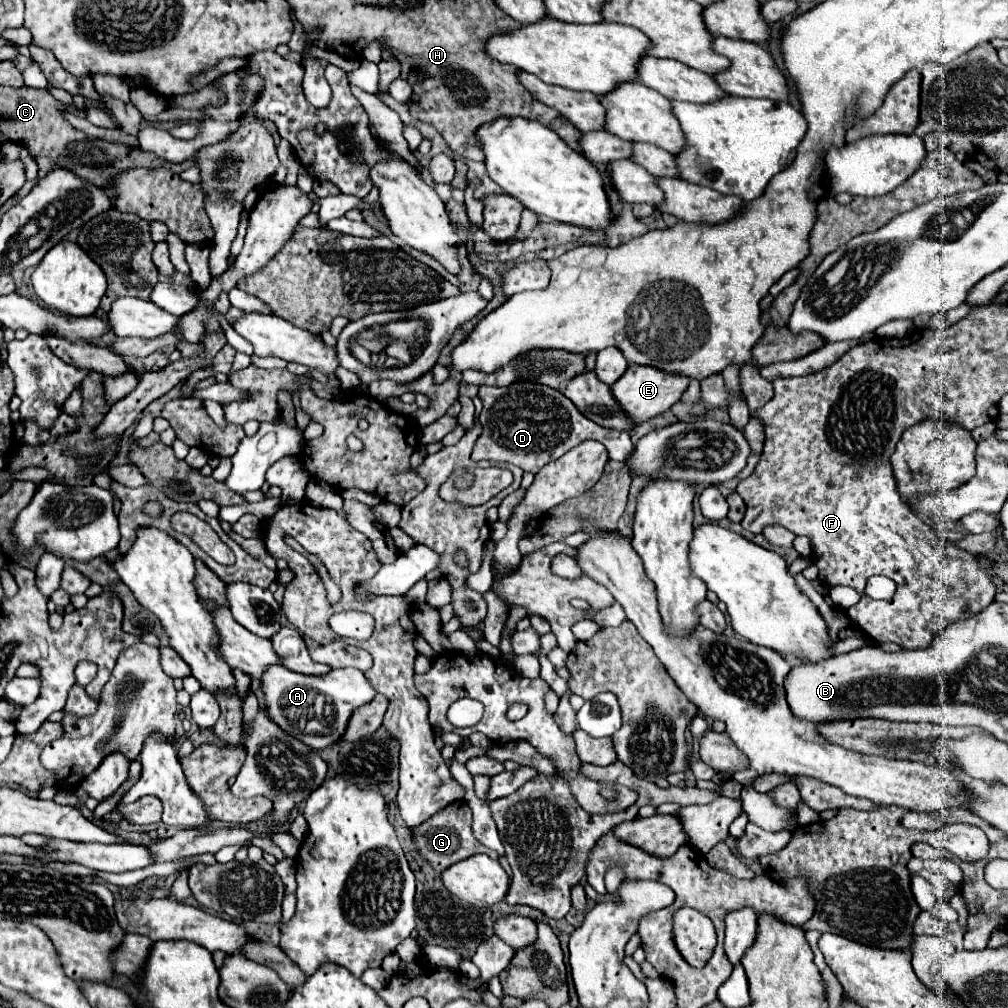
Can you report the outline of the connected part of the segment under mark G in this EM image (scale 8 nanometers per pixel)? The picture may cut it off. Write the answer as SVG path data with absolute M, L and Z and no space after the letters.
M464 800L460 802L452 802L448 808L440 810L436 816L428 818L416 832L414 832L414 844L420 852L420 856L424 856L428 860L428 864L434 868L434 870L446 870L448 866L464 860L464 858L470 858L474 854L488 854L492 860L498 860L498 854L486 846L482 846L474 834L472 834L472 810L468 808L468 804Z

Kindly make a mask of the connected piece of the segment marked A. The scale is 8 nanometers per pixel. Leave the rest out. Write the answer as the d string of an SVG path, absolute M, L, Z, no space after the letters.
M286 666L270 668L268 672L264 672L262 692L264 692L264 702L268 704L268 712L272 712L276 724L280 724L282 730L286 730L288 734L302 740L314 750L322 750L338 744L348 728L348 720L352 712L372 702L376 696L372 684L356 668L332 670L328 676L314 676L314 678L296 674Z

